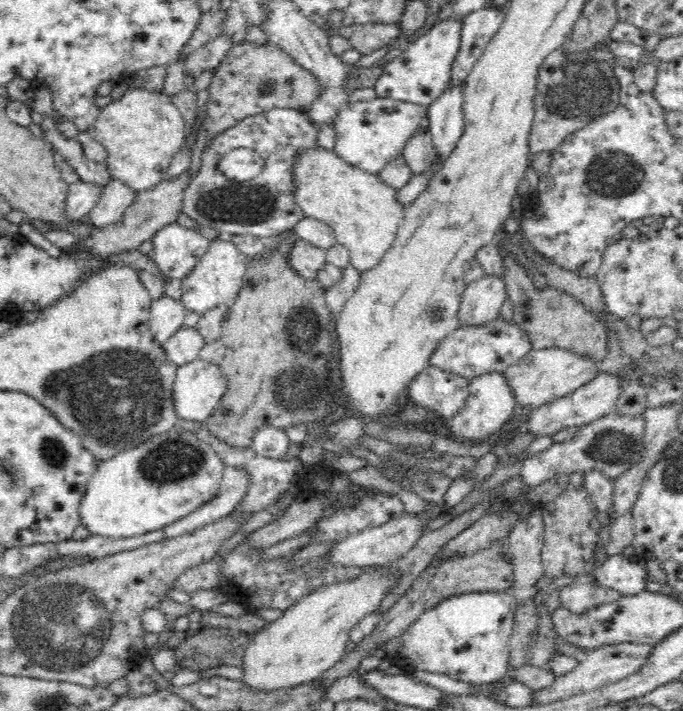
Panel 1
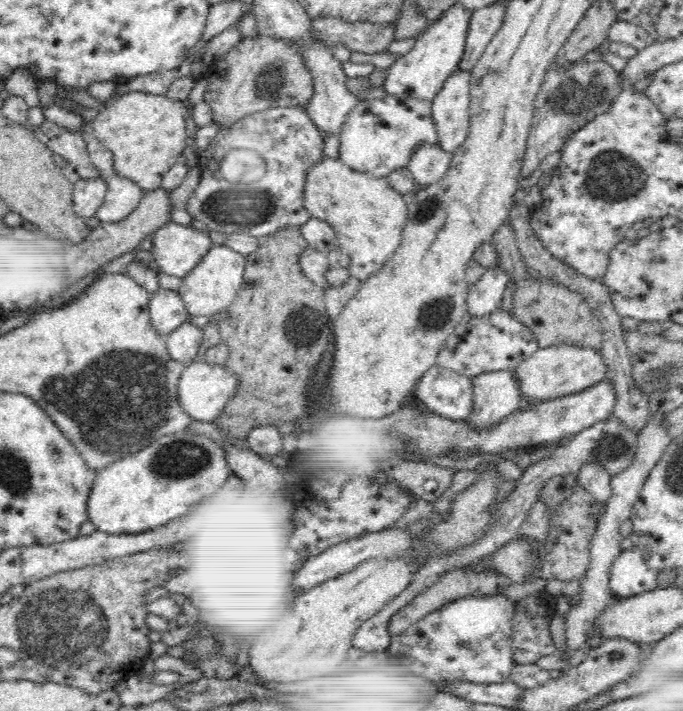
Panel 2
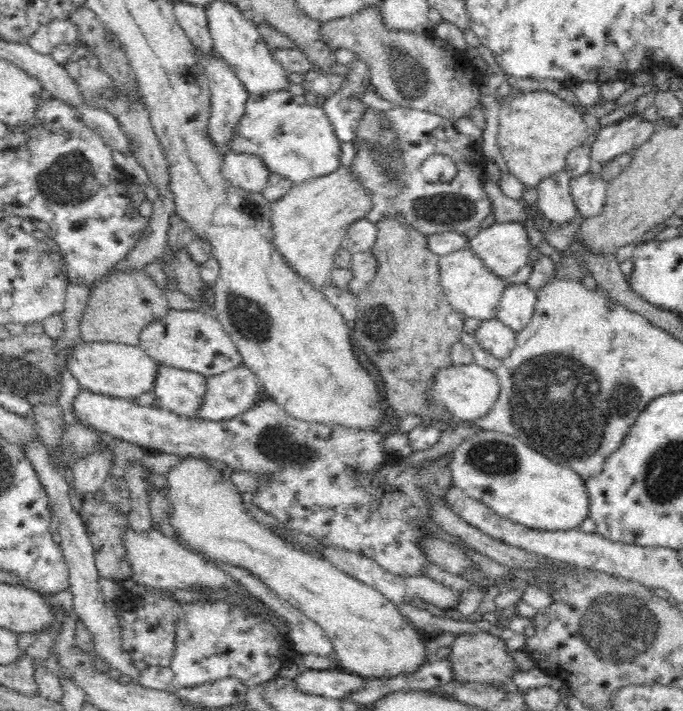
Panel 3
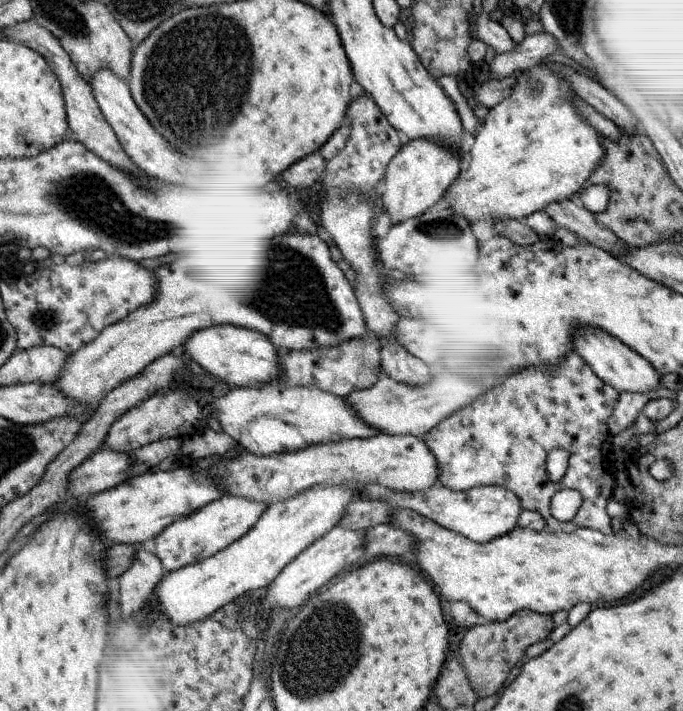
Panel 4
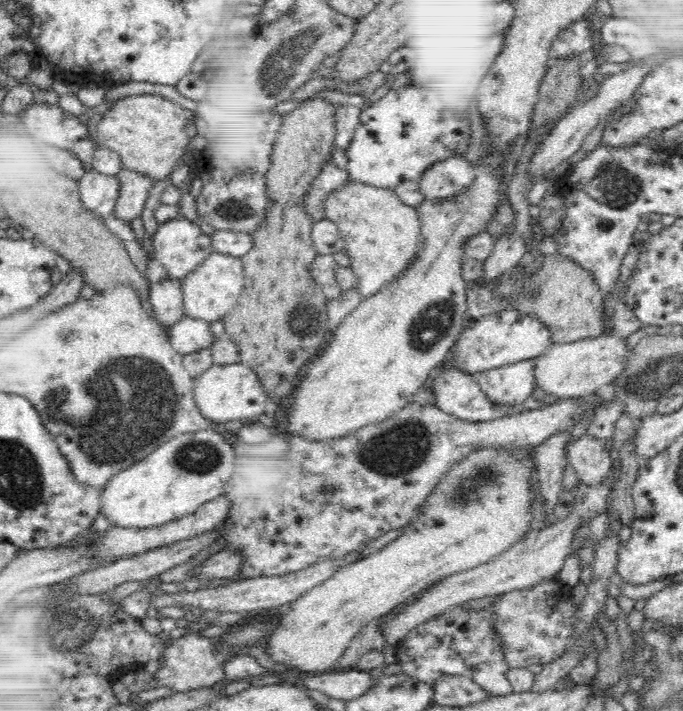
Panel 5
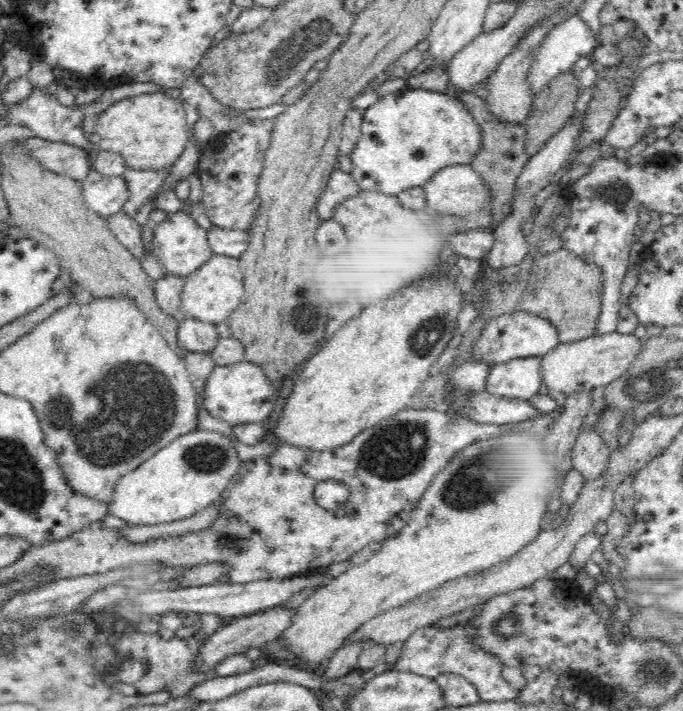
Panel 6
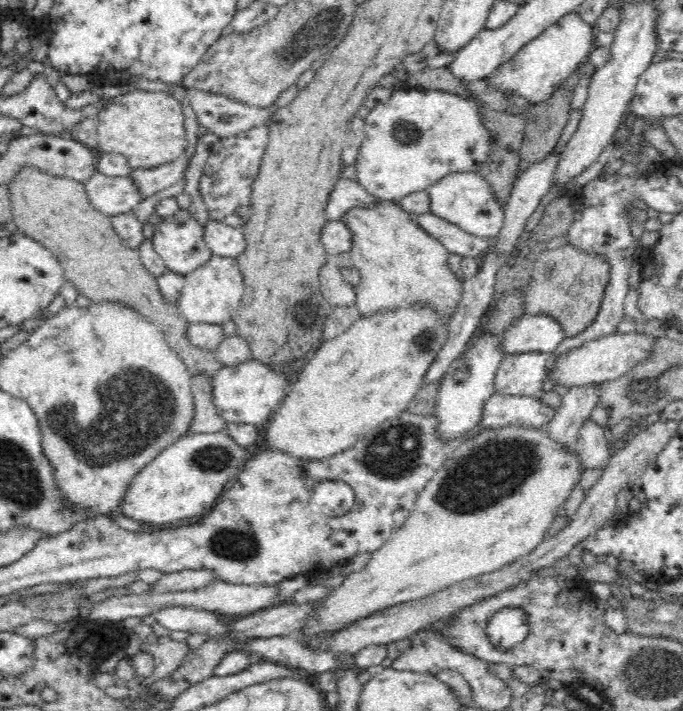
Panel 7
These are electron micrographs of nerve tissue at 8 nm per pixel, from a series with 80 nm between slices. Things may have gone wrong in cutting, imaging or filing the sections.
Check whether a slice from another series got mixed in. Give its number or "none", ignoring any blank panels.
4

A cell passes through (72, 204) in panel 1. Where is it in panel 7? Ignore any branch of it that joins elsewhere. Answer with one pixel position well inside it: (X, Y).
(114, 196)

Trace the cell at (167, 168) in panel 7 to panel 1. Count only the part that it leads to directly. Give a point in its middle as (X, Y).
(116, 198)

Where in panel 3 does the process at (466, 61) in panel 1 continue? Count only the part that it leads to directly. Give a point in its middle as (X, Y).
(192, 20)

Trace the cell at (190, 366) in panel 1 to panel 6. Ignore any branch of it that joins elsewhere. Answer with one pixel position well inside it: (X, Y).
(240, 394)

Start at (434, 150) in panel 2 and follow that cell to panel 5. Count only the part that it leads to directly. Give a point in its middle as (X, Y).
(450, 177)

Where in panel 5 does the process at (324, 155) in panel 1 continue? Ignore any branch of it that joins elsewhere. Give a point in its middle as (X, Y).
(382, 235)

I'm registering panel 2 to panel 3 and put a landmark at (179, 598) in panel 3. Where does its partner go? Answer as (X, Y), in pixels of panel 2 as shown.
(503, 598)

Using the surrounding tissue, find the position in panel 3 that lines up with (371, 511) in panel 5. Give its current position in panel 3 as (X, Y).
(311, 511)

